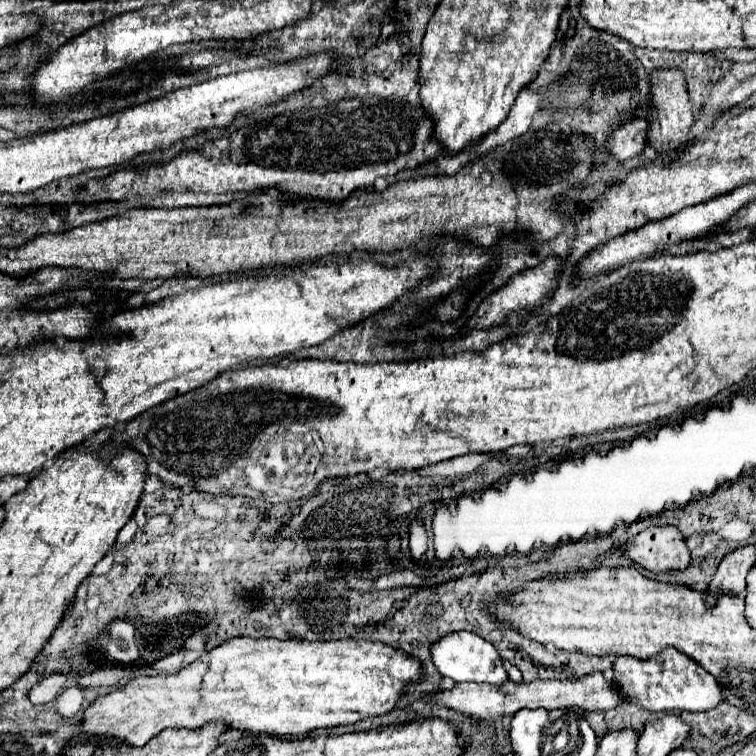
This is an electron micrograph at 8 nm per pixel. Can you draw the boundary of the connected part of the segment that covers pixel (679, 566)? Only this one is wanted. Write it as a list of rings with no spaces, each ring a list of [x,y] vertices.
[[[651,526],[639,532],[625,542],[623,556],[655,572],[685,570],[691,560],[685,538],[675,526]]]

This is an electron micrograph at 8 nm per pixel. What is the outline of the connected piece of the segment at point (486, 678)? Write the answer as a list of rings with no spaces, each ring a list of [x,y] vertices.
[[[469,630],[451,632],[437,640],[431,646],[431,660],[441,676],[451,678],[453,682],[489,682],[489,684],[503,684],[507,680],[507,672],[503,668],[501,656],[495,646],[483,640],[479,634]]]

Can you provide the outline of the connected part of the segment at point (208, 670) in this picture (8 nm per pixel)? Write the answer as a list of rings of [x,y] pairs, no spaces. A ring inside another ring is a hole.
[[[233,638],[203,654],[199,660],[169,676],[137,676],[121,690],[97,698],[83,714],[85,736],[115,736],[133,746],[143,746],[165,728],[201,728],[221,720],[227,728],[249,734],[295,736],[317,728],[355,724],[367,716],[391,712],[407,682],[421,680],[421,664],[405,652],[371,640],[277,640],[277,638]]]

